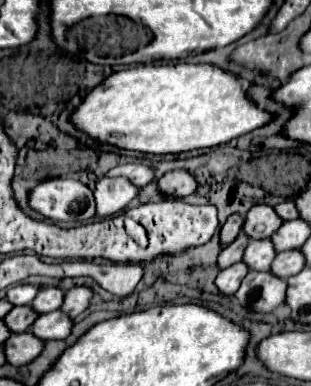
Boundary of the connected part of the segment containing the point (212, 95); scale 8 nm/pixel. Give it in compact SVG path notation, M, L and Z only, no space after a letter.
M160 64L134 66L104 78L70 114L70 122L100 144L142 154L180 154L198 148L214 148L252 132L272 120L272 114L258 108L244 94L240 80L212 64Z

